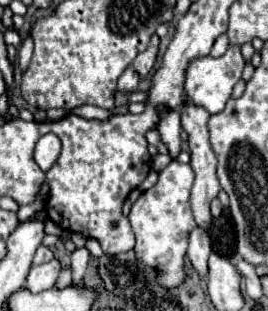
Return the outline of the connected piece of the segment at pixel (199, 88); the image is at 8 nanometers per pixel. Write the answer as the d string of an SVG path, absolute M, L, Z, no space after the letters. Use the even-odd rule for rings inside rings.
M231 45L227 49L227 53L221 57L207 55L207 57L193 59L189 63L189 67L185 69L185 93L195 105L205 107L209 113L219 113L219 111L223 111L227 99L231 97L235 83L241 79L243 67L245 67L245 59L241 55L239 45Z

